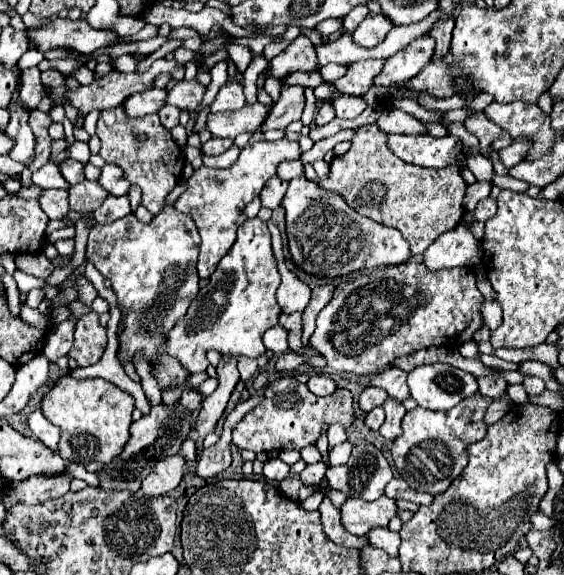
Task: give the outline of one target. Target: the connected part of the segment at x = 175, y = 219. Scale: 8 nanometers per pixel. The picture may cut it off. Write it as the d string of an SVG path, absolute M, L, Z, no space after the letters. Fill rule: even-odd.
M166 206L158 216L154 216L154 220L150 224L142 224L134 214L128 214L124 216L122 220L116 220L114 224L94 224L92 230L90 230L90 236L88 236L88 244L86 244L86 260L92 262L96 266L96 270L112 282L112 288L114 292L118 294L118 302L120 302L120 310L124 314L124 332L120 334L120 354L126 358L126 360L132 360L134 352L136 350L144 350L146 354L146 360L154 358L156 356L156 350L162 346L162 340L166 336L166 332L176 324L176 320L182 320L192 298L198 294L198 274L196 274L196 260L198 260L198 230L194 226L194 220L182 212L178 212L174 206Z

